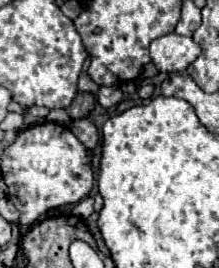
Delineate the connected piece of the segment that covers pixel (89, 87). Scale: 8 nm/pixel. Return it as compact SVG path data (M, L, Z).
M87 57L87 61L85 61L83 73L81 73L81 77L79 77L79 91L91 91L91 93L95 95L95 93L99 91L99 85L91 81L91 77L87 75L87 67L89 67L89 57Z

